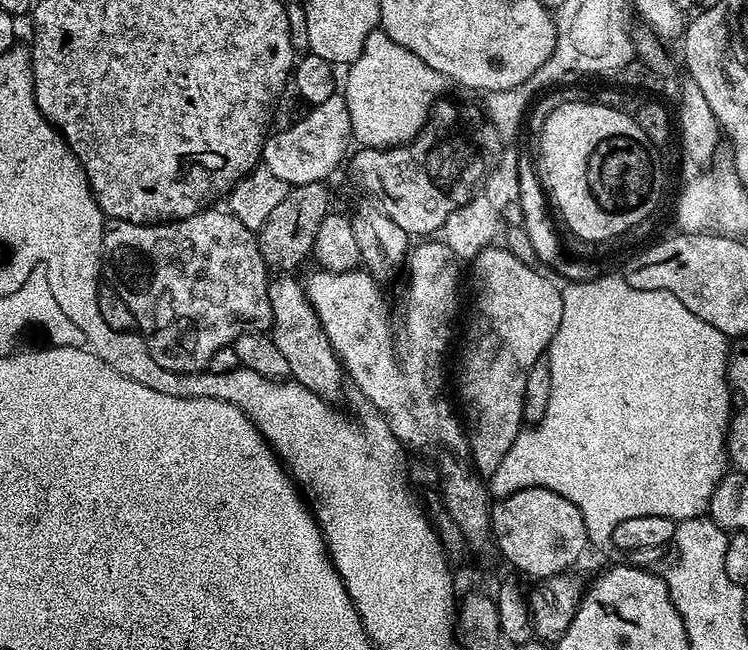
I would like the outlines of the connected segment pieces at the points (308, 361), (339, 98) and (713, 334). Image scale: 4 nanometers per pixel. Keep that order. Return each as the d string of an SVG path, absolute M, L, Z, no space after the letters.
M280 274L269 283L268 293L272 307L270 335L290 365L291 379L306 386L308 390L314 390L314 394L318 394L328 404L335 405L336 400L344 396L346 373L318 322L318 314L305 295L301 281L296 281L294 277L296 276L292 274Z
M337 94L326 98L326 102L321 104L313 104L307 109L301 120L293 122L289 128L284 128L281 132L276 132L267 137L264 142L264 150L262 153L262 164L270 170L270 174L282 178L282 182L286 182L289 186L318 183L327 181L327 176L339 166L340 163L345 163L346 157L349 155L350 141L352 140L352 127L350 126L350 110L348 103L344 101L343 95Z
M597 275L591 280L568 282L562 288L562 322L558 322L558 334L554 334L546 359L550 366L550 402L546 414L537 424L525 427L514 438L514 446L506 450L498 470L490 477L490 492L501 498L526 490L527 487L545 487L569 499L581 511L585 519L589 541L593 545L608 544L618 522L626 518L642 518L642 514L658 514L679 521L705 515L715 487L729 471L728 419L732 416L732 389L728 387L729 337L716 330L708 322L698 318L693 311L686 310L678 298L667 290L638 290L627 284L623 275Z

